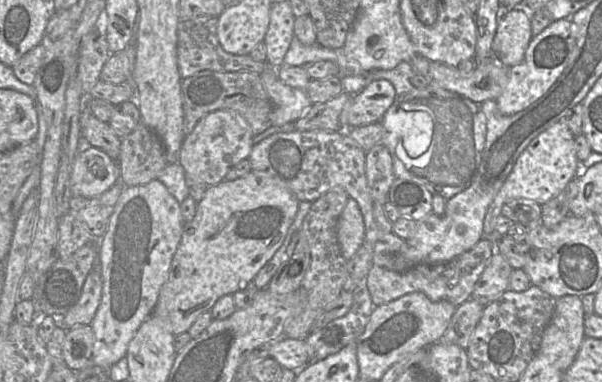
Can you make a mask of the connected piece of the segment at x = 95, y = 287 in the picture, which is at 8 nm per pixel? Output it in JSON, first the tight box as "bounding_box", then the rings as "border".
{"bounding_box":[63,263,102,327],"border":[[[96,263],[94,270],[85,279],[78,301],[63,316],[63,324],[65,327],[90,325],[99,307],[101,295],[102,278],[99,273],[99,263]]]}

